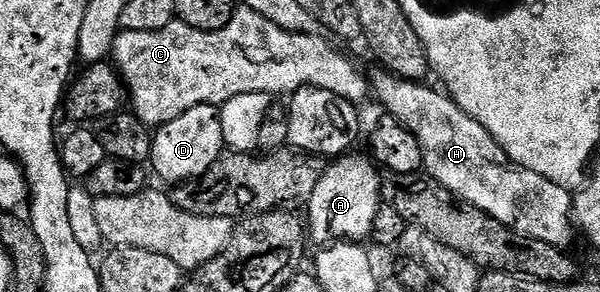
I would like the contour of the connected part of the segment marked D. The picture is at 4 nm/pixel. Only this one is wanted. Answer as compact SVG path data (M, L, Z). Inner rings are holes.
M200 104L191 111L160 126L153 136L151 166L168 183L193 181L201 177L226 152L221 110L211 104Z

